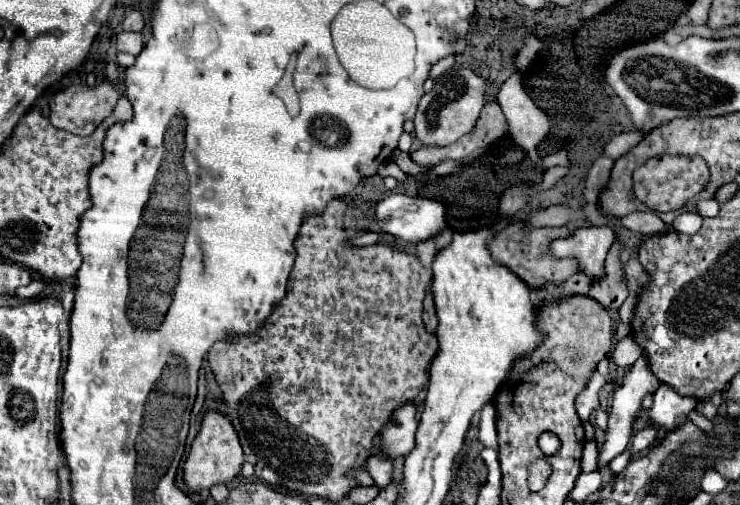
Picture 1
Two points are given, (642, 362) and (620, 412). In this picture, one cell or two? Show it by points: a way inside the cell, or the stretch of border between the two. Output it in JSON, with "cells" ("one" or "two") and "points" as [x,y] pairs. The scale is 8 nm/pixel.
{"cells":"one","points":[[634,396]]}

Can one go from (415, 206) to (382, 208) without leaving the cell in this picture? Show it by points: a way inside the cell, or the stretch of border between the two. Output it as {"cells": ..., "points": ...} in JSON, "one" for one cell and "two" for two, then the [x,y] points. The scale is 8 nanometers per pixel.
{"cells":"one","points":[[402,204]]}

